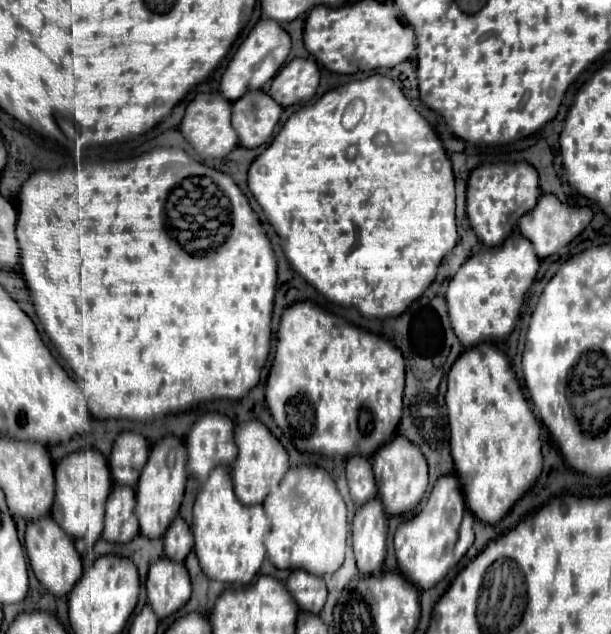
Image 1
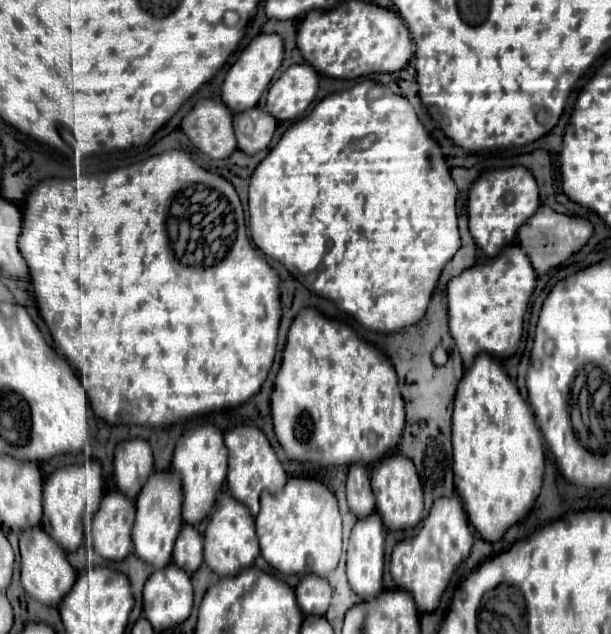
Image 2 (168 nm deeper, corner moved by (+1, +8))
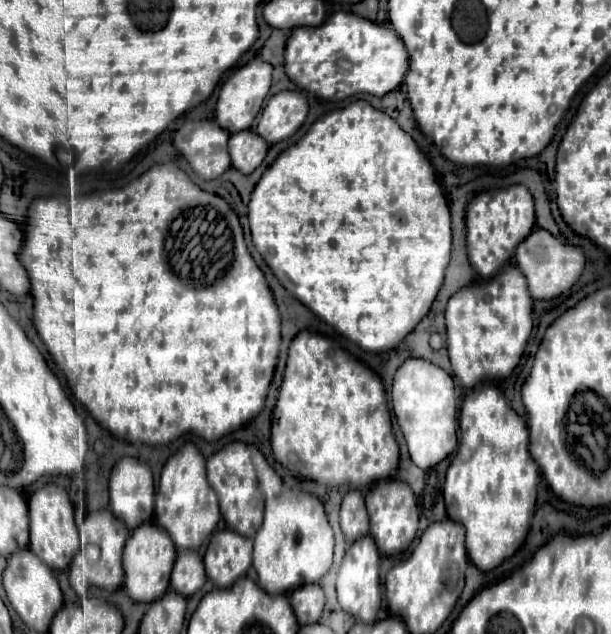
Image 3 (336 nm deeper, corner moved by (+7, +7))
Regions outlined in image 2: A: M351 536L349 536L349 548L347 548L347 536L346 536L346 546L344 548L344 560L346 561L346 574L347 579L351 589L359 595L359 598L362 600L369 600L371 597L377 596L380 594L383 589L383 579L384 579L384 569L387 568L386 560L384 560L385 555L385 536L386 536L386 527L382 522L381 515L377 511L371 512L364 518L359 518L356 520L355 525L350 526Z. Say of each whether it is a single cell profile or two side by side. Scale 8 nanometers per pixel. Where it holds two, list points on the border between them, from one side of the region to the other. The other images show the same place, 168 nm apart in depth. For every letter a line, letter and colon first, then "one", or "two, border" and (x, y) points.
A: one

